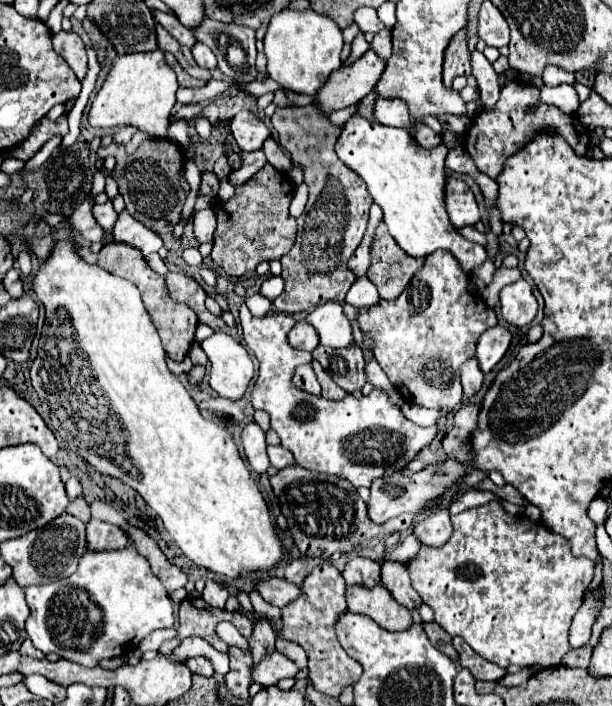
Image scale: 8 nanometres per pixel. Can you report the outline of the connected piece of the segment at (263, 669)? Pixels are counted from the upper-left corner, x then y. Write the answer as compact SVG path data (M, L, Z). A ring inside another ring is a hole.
M275 651L273 655L267 655L259 665L255 665L253 679L255 683L269 687L269 685L275 685L283 677L295 677L297 671L299 669L293 661L289 661L285 655Z

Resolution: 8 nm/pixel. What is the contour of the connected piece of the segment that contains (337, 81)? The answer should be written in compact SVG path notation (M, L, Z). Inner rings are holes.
M369 49L357 63L331 73L325 87L317 91L319 107L329 115L331 111L359 103L373 91L383 69L385 61L373 49Z

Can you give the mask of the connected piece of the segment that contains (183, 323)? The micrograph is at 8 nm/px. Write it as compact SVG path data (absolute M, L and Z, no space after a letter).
M109 243L105 245L99 253L91 253L89 249L85 247L79 247L79 255L87 261L87 263L93 263L93 265L99 265L103 267L105 271L113 273L113 275L119 275L127 281L131 281L139 291L141 291L141 299L145 303L145 309L147 313L151 315L151 321L153 325L157 327L159 331L159 337L163 341L163 349L167 353L169 359L173 361L183 361L183 357L187 355L193 339L195 339L195 327L197 327L197 315L191 307L187 305L181 305L181 303L175 303L169 293L167 293L167 287L165 287L165 281L163 277L159 277L149 265L147 261L143 259L141 251L127 245L127 243Z

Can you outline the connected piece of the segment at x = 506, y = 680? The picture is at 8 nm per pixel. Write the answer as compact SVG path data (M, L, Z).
M523 669L523 671L519 671L519 673L509 673L509 675L505 675L499 683L507 685L507 687L513 687L513 685L521 685L521 683L525 683L531 675L533 675L531 669Z

